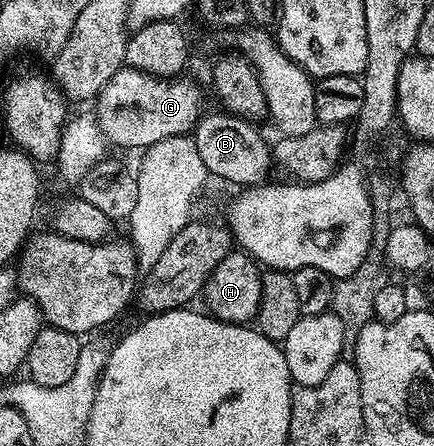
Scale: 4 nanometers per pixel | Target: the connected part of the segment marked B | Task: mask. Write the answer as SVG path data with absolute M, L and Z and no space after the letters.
M205 113L192 130L196 150L209 175L218 176L240 188L261 185L273 167L271 145L268 142L266 144L265 138L253 123L246 122L233 114L217 113Z

